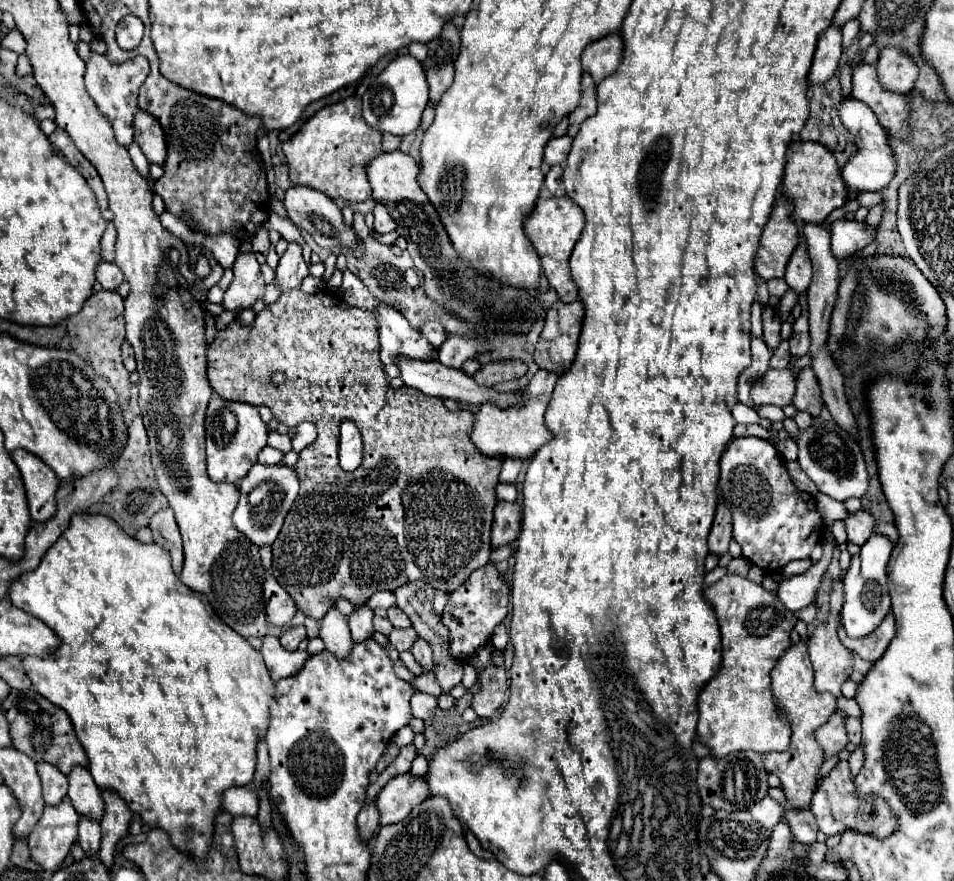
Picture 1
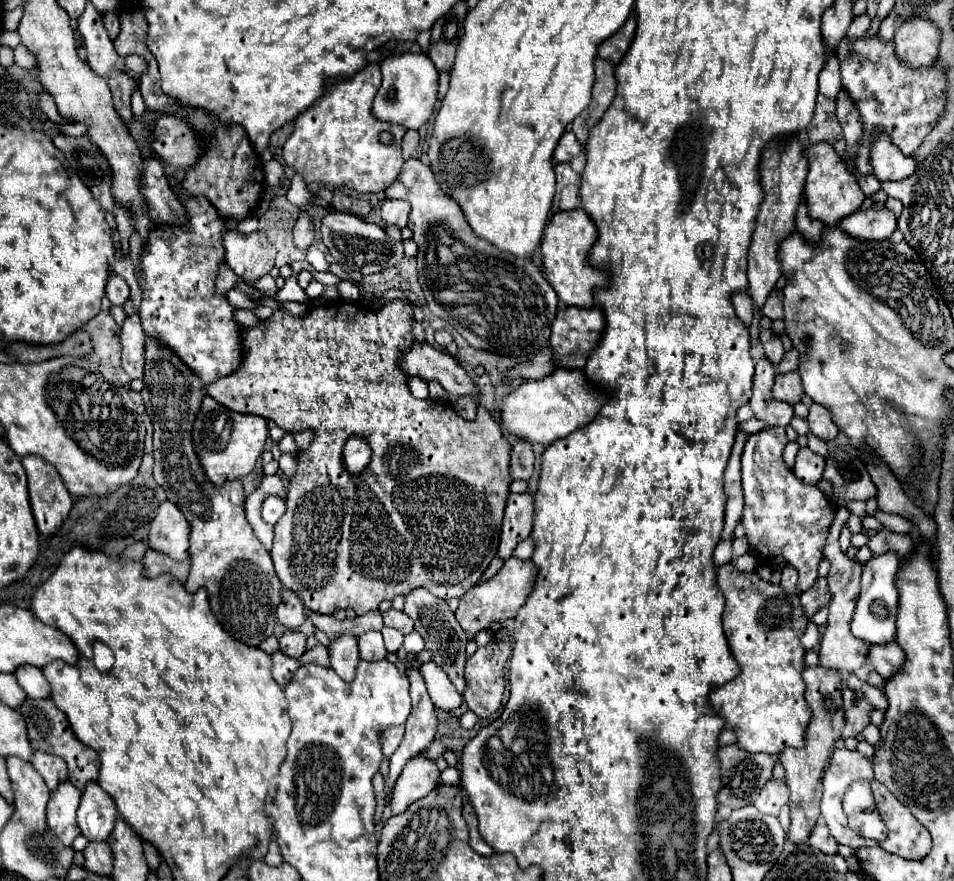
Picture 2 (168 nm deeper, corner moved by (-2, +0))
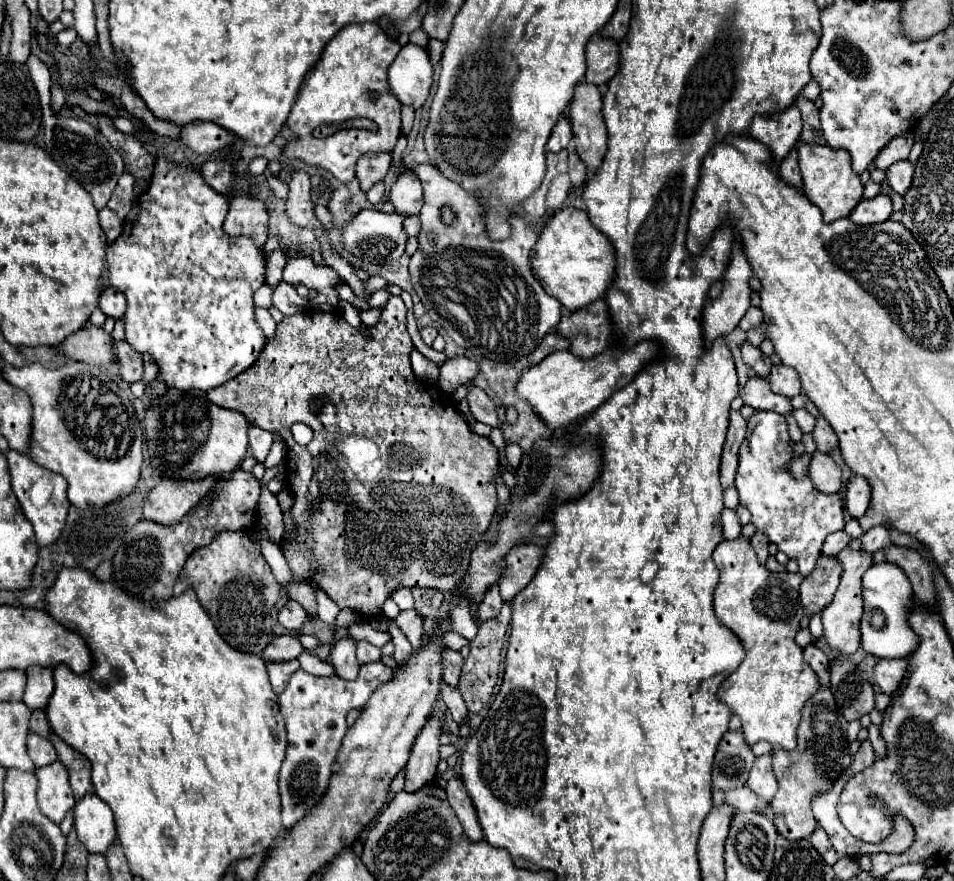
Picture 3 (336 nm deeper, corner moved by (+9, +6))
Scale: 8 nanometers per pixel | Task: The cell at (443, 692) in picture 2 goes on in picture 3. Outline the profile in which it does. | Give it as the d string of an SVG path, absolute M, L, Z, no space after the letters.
M441 681L441 699L443 699L443 703L447 705L449 713L453 715L455 723L461 723L461 721L465 721L465 719L467 719L467 715L469 715L469 713L467 713L467 707L465 707L465 703L463 703L461 693L459 693L457 689L453 689L453 687L445 685L443 681Z

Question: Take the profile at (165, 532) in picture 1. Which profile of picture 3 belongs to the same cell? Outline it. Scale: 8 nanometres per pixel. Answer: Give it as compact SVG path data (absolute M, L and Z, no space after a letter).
M163 479L155 489L149 491L149 497L143 505L143 519L159 523L163 527L177 525L211 489L213 479L203 481L185 481L175 483L171 479Z

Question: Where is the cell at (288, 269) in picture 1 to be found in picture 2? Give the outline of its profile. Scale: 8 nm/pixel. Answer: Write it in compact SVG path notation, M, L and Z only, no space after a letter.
M302 213L294 225L294 243L298 249L308 249L312 237L314 237L312 217L308 213Z

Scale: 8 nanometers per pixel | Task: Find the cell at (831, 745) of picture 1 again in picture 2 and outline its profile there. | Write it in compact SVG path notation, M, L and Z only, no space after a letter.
M844 689L844 711L846 711L846 727L842 731L842 739L858 735L868 723L870 723L870 713L872 705L868 703L866 695L862 691L852 691Z

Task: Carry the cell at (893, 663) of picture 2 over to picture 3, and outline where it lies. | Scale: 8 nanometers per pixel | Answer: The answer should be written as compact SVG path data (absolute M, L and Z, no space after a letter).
M877 659L873 667L873 675L879 689L891 695L899 687L901 675L905 675L905 667L907 667L905 659Z

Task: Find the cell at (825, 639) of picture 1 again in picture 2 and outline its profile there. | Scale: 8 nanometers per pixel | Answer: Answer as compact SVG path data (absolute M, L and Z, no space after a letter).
M838 507L836 511L836 519L832 523L832 533L826 541L826 547L824 547L824 557L830 559L832 567L830 567L830 573L828 573L828 587L830 587L830 593L832 593L832 603L830 603L830 617L828 617L828 625L826 625L826 633L820 641L820 665L822 667L828 667L828 669L834 669L834 671L858 671L866 657L868 657L868 645L862 641L862 639L856 639L850 631L850 621L852 621L852 613L856 609L856 597L860 595L860 577L862 577L862 565L856 561L856 559L850 559L848 555L842 553L840 545L838 545L838 535L840 535L840 529L842 525L846 523L846 519L850 517L850 511L844 509L844 507Z

